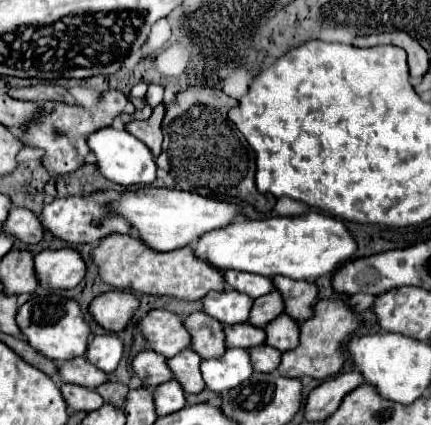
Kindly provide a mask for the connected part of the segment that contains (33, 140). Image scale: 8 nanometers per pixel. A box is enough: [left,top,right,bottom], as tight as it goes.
[20,90,134,174]

